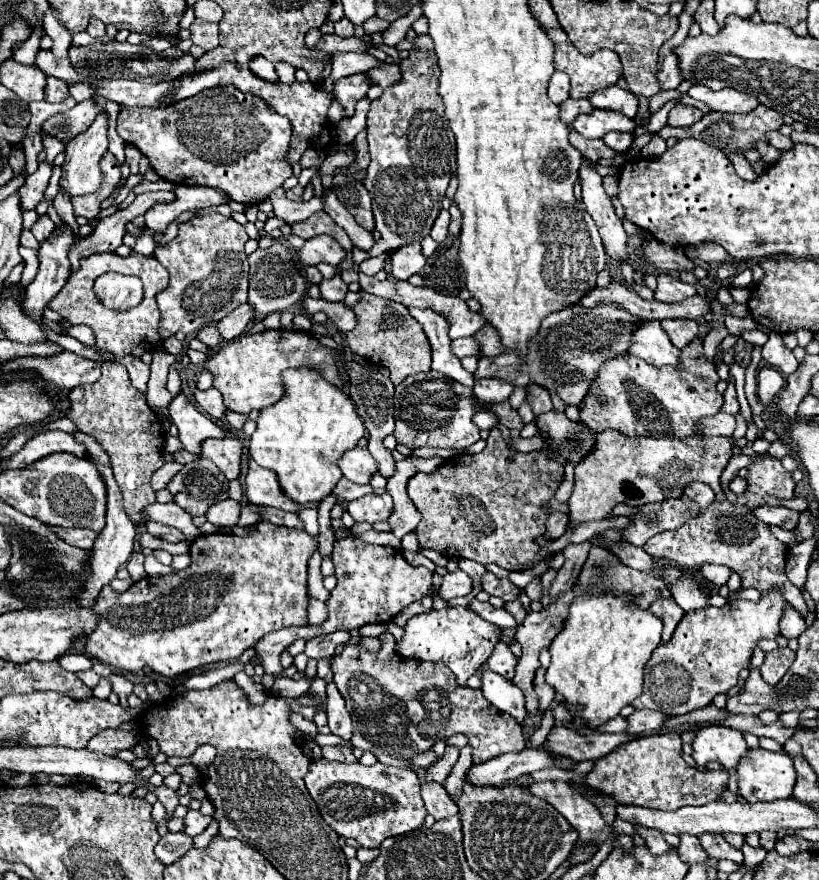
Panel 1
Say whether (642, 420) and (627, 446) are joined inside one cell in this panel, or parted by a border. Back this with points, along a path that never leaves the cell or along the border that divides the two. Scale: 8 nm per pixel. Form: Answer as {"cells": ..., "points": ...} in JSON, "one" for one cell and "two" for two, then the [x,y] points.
{"cells":"two","points":[[594,431],[615,430],[620,431],[622,434],[630,435],[633,437],[647,436],[656,438],[681,439],[693,438],[694,436],[702,437]]}

